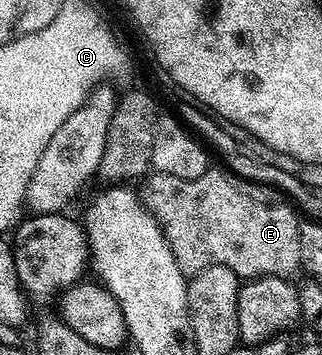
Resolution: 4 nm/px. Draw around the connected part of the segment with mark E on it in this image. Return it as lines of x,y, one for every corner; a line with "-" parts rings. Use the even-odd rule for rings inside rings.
209,169
202,173
202,177
193,179
152,173
147,176
146,182
148,184
144,187
144,196
142,193
144,208
164,232
164,242
172,251
176,264
180,266
181,275
191,277
207,267
225,267
244,281
262,279
266,275
291,280
292,274
301,270
301,220
296,219
297,212
291,206
271,207
270,204
255,199
244,188
247,186
243,182
237,181
224,169

